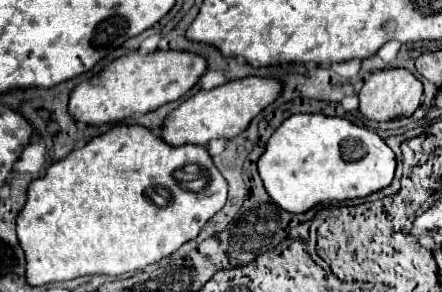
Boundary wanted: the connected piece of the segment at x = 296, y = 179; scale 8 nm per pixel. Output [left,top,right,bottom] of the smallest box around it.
[258,113,396,213]

